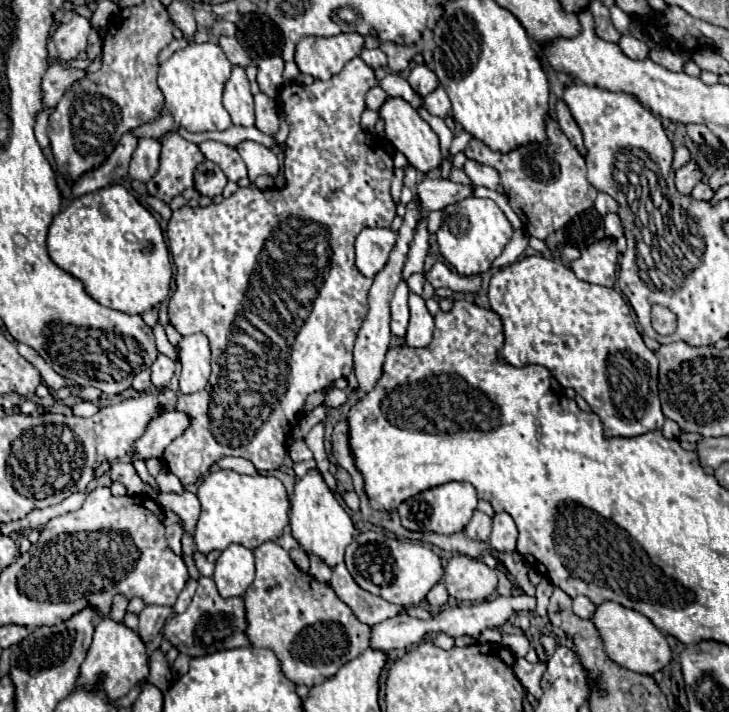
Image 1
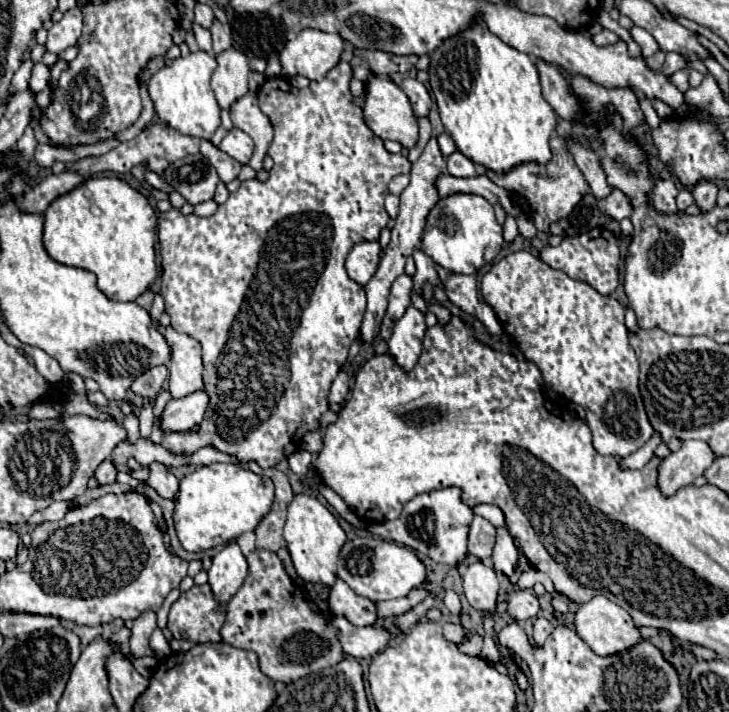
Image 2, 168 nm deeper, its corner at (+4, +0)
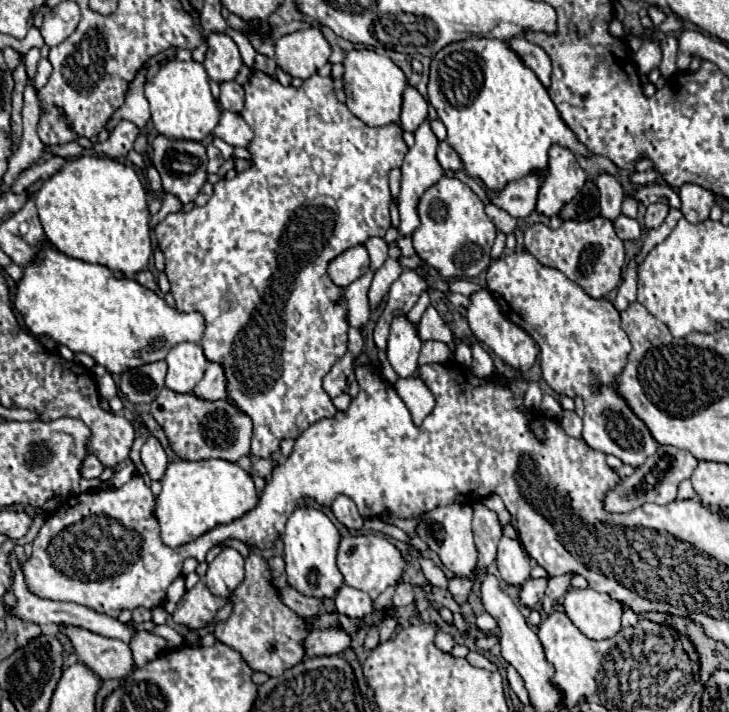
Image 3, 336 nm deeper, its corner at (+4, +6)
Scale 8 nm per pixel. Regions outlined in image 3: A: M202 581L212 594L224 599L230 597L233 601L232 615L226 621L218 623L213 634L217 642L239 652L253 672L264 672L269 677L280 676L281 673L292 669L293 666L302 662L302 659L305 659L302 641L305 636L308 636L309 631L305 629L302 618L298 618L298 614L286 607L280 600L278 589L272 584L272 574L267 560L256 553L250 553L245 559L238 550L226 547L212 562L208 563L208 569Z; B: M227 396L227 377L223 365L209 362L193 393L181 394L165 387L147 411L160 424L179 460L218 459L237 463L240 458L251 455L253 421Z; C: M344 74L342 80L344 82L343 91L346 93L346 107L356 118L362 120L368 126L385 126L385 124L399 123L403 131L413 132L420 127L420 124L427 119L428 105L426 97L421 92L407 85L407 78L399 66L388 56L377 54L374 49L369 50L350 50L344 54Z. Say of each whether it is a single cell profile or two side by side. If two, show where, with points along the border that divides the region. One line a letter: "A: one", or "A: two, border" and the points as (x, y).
A: two, border (245, 559), (244, 577), (239, 586), (228, 596)
B: two, border (192, 393), (210, 400), (226, 397)
C: two, border (407, 85), (401, 96), (399, 122)

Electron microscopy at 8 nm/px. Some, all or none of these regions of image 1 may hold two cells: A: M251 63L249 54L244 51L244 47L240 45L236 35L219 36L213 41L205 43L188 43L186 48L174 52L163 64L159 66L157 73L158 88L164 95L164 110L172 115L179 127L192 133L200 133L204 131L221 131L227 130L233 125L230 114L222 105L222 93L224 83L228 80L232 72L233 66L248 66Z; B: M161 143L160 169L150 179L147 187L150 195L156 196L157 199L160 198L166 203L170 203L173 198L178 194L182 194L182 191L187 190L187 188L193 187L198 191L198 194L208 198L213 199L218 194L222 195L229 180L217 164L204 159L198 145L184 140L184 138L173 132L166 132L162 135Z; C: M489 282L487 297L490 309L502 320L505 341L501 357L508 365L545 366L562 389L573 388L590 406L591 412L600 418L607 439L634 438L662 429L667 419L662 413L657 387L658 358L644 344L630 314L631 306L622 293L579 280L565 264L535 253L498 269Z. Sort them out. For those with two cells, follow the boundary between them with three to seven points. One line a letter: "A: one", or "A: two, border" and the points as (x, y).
A: two, border (215, 39), (225, 57), (233, 65)
B: two, border (204, 160), (195, 168), (194, 186)
C: one

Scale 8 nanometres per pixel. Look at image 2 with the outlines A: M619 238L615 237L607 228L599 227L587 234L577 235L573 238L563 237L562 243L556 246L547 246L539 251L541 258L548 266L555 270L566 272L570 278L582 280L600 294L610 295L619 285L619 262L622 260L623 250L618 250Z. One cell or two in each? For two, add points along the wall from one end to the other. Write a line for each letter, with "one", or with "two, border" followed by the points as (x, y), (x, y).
A: one

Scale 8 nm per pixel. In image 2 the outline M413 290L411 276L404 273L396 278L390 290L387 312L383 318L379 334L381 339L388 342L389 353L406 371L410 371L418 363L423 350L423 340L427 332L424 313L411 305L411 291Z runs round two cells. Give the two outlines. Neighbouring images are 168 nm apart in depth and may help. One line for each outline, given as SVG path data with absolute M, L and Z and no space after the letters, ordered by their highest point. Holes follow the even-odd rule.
M407 274L398 276L392 284L388 299L387 312L383 318L379 337L385 341L390 340L394 325L408 306L411 306L411 291L413 291L412 277Z
M414 305L406 308L402 318L394 325L392 337L387 340L389 353L406 371L418 363L427 332L425 315Z

